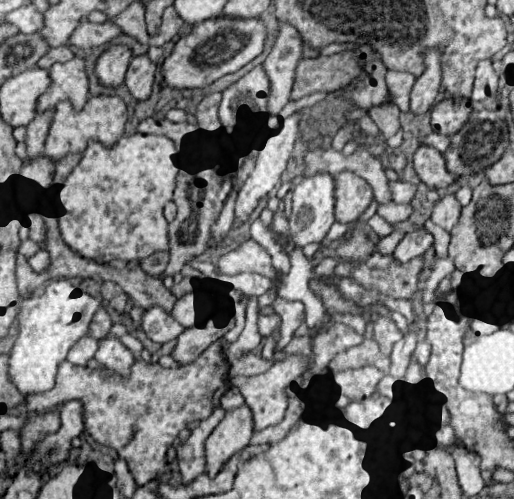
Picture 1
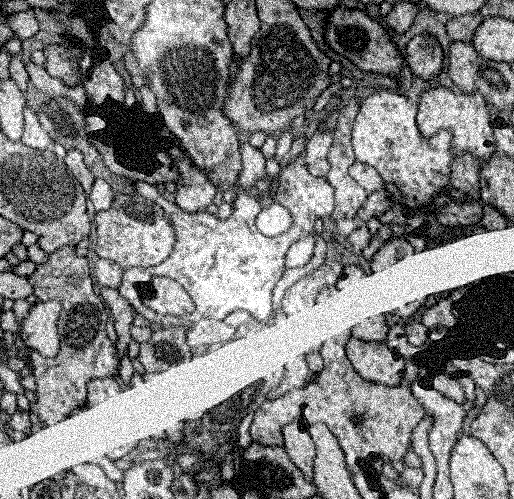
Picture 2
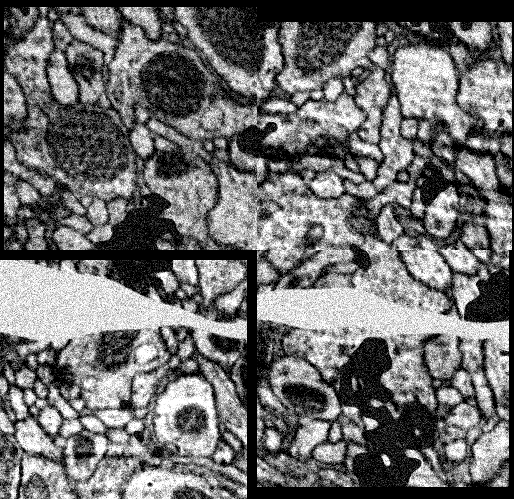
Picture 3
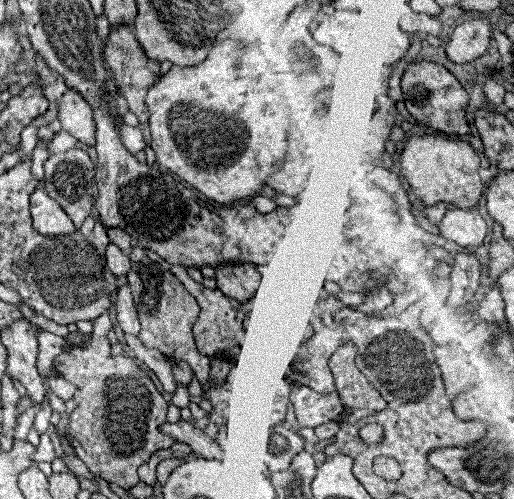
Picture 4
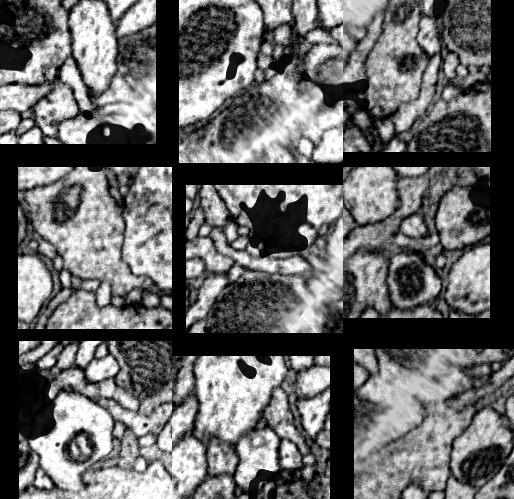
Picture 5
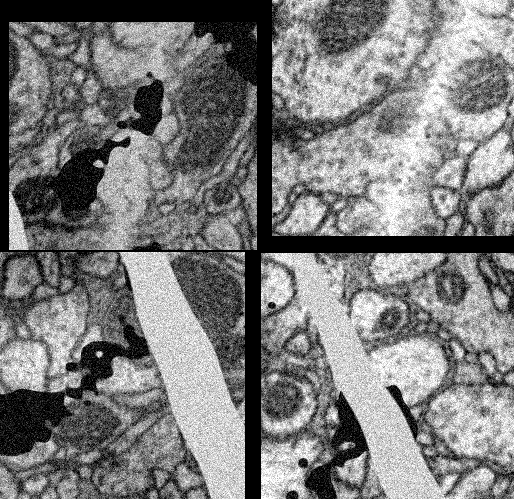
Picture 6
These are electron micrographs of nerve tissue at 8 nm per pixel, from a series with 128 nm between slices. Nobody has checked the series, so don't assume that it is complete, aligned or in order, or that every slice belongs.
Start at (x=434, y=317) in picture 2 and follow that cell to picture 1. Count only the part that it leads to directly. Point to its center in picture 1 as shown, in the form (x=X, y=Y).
(x=111, y=355)

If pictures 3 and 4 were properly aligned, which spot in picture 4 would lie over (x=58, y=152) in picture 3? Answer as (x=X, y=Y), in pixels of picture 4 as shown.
(x=40, y=276)

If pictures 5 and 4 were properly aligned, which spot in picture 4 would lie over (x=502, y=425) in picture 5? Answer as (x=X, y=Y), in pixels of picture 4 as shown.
(x=315, y=469)

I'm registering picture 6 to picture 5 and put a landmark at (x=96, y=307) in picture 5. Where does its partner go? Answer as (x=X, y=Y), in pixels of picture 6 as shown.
(x=488, y=393)

